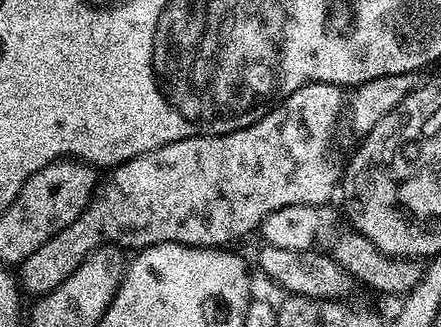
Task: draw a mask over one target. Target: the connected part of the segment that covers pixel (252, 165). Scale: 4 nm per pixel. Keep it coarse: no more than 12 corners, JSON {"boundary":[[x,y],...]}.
{"boundary":[[295,89],[226,135],[108,172],[19,264],[33,297],[98,247],[233,245],[326,206],[347,95]]}

